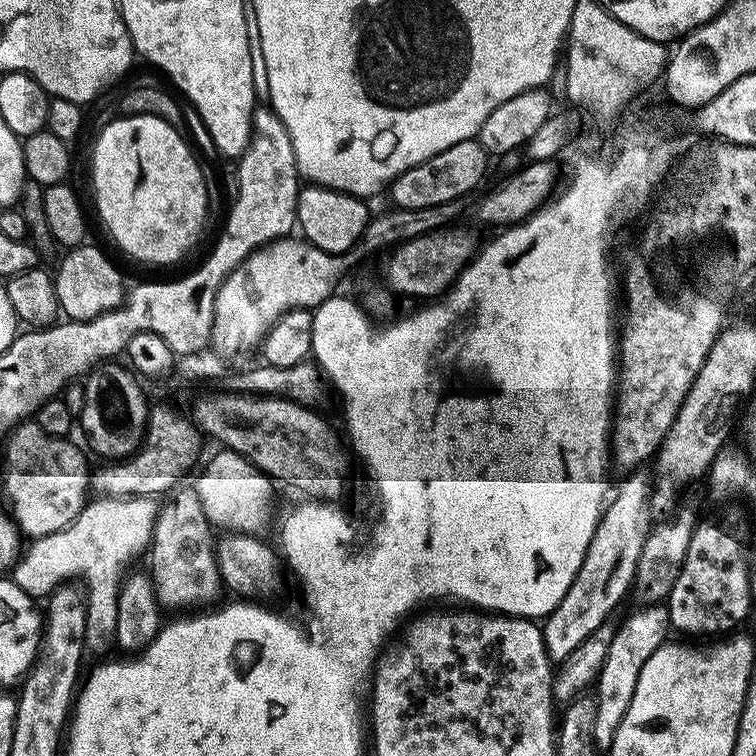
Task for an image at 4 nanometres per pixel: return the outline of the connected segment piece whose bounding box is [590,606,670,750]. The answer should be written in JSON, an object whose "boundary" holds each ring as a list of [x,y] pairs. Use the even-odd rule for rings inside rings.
{"boundary":[[[646,606],[630,617],[623,625],[619,625],[616,637],[612,639],[606,662],[599,676],[596,677],[596,713],[590,716],[590,731],[593,749],[611,749],[612,739],[630,706],[630,698],[634,698],[634,690],[638,686],[638,674],[642,674],[642,666],[658,650],[661,644],[669,639],[670,621],[668,609],[664,606]]]}

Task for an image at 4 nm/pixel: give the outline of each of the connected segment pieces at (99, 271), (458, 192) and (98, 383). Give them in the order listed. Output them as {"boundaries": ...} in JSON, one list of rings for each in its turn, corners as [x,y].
{"boundaries":[[[[85,242],[65,251],[60,269],[54,272],[60,311],[69,321],[93,320],[107,312],[115,312],[126,299],[126,287],[119,270],[98,249],[91,248],[90,244]]],[[[479,139],[458,142],[450,146],[450,150],[442,150],[442,154],[434,154],[434,158],[396,177],[390,185],[392,200],[397,204],[397,209],[410,211],[459,201],[467,192],[474,191],[483,182],[484,175],[488,172],[488,159],[490,153]]],[[[101,362],[83,377],[84,401],[80,408],[78,404],[78,428],[88,435],[89,449],[92,447],[100,456],[109,456],[109,461],[123,462],[135,456],[144,443],[150,404],[144,401],[141,381],[123,363],[116,363],[120,362]]]]}

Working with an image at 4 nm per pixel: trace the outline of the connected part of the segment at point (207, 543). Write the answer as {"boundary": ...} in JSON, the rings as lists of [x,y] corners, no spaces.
{"boundary":[[[191,495],[180,496],[173,504],[159,509],[152,531],[150,579],[161,609],[196,608],[208,604],[219,592],[222,583],[217,564],[217,549],[212,542],[213,529],[204,517],[200,504]]]}

